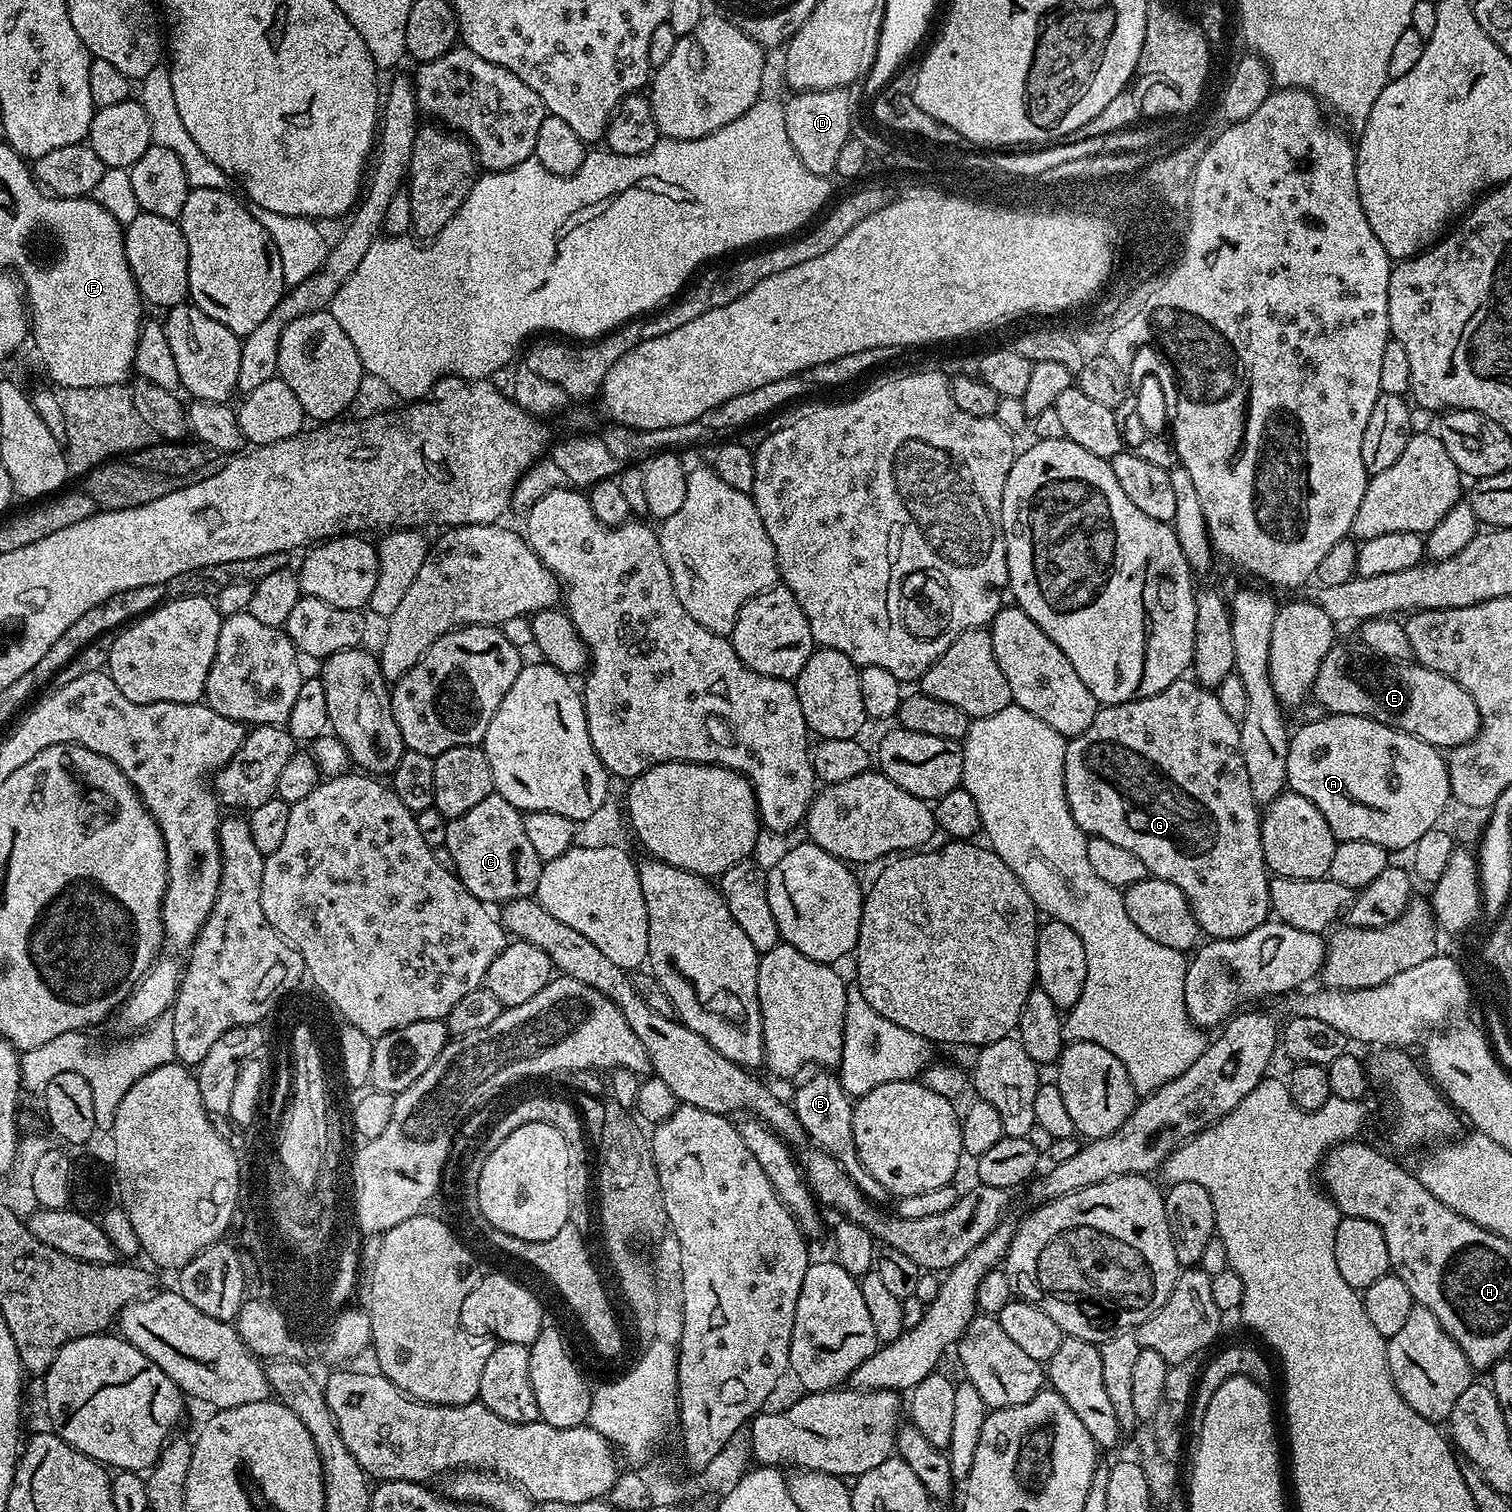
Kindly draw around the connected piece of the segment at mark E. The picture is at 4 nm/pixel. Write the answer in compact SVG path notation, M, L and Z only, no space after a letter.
M1356 642L1340 643L1333 643L1326 658L1322 658L1314 685L1314 696L1320 699L1324 710L1338 716L1361 716L1382 722L1441 750L1462 746L1479 734L1478 706L1474 706L1474 698L1452 676L1415 662L1384 660Z

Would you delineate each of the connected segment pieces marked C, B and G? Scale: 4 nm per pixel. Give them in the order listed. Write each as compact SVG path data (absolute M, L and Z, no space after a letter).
M495 794L487 796L482 798L482 802L478 802L478 806L466 810L466 814L448 820L443 851L448 852L447 859L450 861L450 867L462 882L462 886L466 886L466 890L470 890L474 898L483 900L489 906L495 906L495 904L503 906L509 900L526 900L536 895L538 878L544 866L538 850L534 850L530 837L526 835L524 816L520 809L510 806L506 798Z
M826 1070L814 1073L796 1092L792 1098L793 1112L799 1119L805 1135L814 1140L819 1149L828 1152L842 1166L845 1174L850 1177L859 1190L869 1201L878 1205L893 1201L892 1192L886 1190L880 1182L864 1166L858 1158L857 1143L853 1134L854 1104L851 1097L840 1084L839 1077Z
M1181 678L1175 680L1166 690L1141 700L1131 700L1125 704L1110 704L1101 707L1096 713L1094 722L1080 736L1073 736L1067 741L1068 749L1064 759L1064 785L1066 786L1066 802L1070 806L1070 814L1074 822L1086 834L1101 836L1114 846L1122 846L1122 850L1130 850L1146 866L1146 870L1157 880L1174 882L1186 894L1190 902L1190 910L1198 922L1201 933L1213 940L1229 940L1242 938L1242 934L1250 934L1258 926L1269 919L1268 883L1270 873L1264 860L1262 850L1262 834L1260 822L1262 812L1254 802L1254 794L1250 794L1250 777L1246 775L1246 762L1242 762L1242 746L1240 745L1240 725L1230 718L1226 710L1222 710L1222 702L1218 702L1215 691L1203 688L1195 679Z

